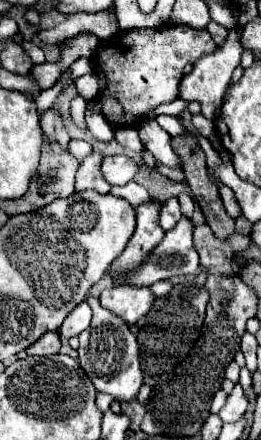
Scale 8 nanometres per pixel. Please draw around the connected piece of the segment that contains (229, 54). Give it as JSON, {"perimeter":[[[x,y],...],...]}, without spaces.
{"perimeter":[[[232,29],[232,33],[226,39],[226,45],[218,47],[214,53],[200,57],[200,61],[194,63],[192,73],[184,75],[182,83],[180,83],[180,97],[186,101],[198,101],[202,103],[202,115],[208,121],[216,119],[216,113],[222,105],[222,97],[226,93],[226,89],[232,83],[232,71],[236,69],[236,65],[240,63],[240,55],[242,55],[242,47],[240,47],[240,31],[242,29]]]}

